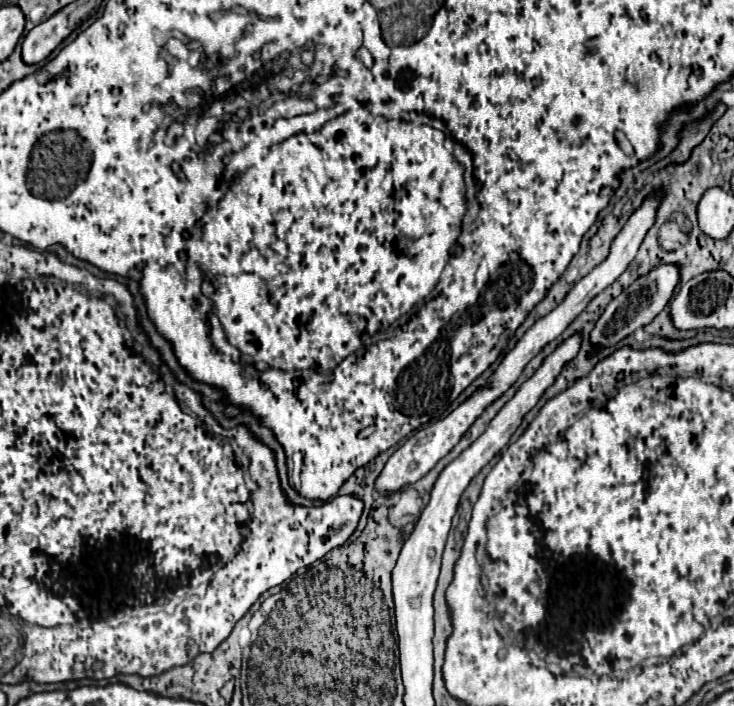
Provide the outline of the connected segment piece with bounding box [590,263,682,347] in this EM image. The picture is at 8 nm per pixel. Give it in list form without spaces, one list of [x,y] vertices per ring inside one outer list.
[[[664,263],[660,267],[654,267],[650,273],[638,277],[628,289],[620,293],[620,297],[610,301],[606,311],[596,321],[596,327],[590,333],[590,341],[600,343],[602,347],[614,345],[622,341],[626,335],[630,335],[634,329],[648,325],[668,305],[668,301],[674,295],[676,285],[680,283],[680,277],[682,277],[682,265],[678,263]]]

